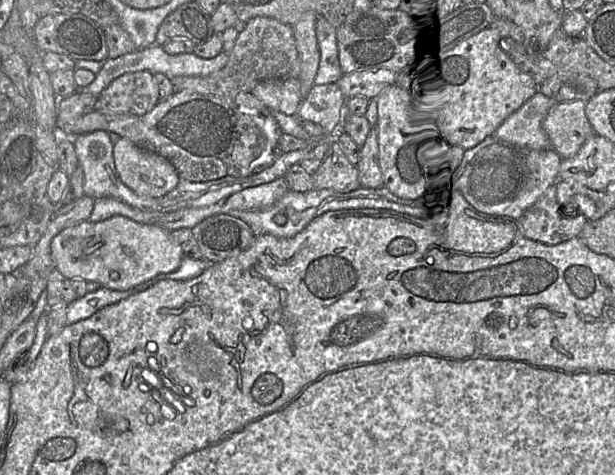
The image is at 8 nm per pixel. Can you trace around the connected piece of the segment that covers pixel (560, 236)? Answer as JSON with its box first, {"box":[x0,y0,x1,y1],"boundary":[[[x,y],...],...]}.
{"box":[519,185,588,245],"boundary":[[[552,185],[519,219],[521,232],[531,240],[549,245],[556,245],[572,238],[580,237],[588,219],[582,214],[570,215],[567,212],[568,210],[570,211],[570,207],[562,211],[562,207],[559,205],[556,197],[556,186]]]}

